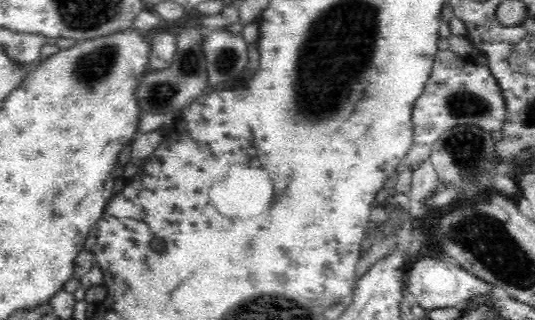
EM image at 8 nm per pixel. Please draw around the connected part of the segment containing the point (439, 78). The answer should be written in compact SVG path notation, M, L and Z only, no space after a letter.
M448 49L438 50L431 75L412 109L413 143L432 145L444 131L456 125L473 125L485 132L501 131L506 119L506 100L495 75L487 66Z

